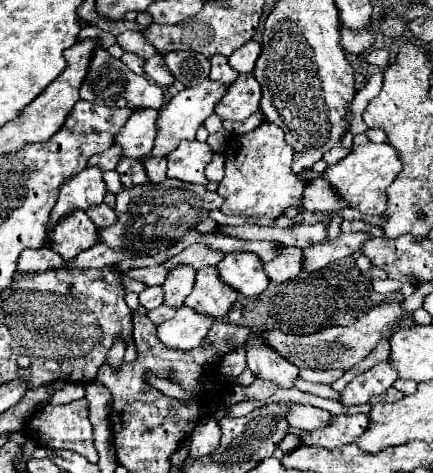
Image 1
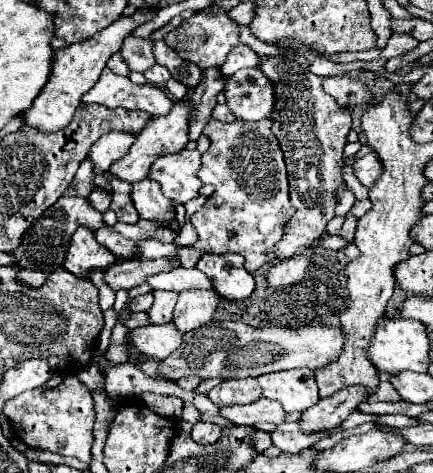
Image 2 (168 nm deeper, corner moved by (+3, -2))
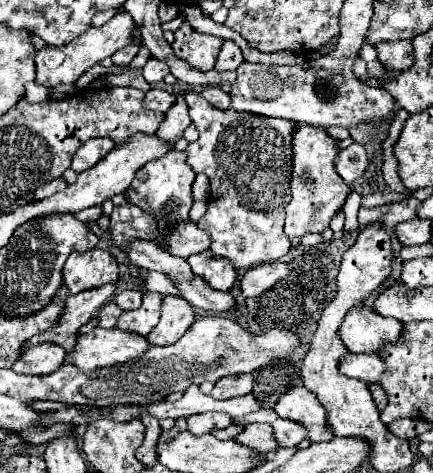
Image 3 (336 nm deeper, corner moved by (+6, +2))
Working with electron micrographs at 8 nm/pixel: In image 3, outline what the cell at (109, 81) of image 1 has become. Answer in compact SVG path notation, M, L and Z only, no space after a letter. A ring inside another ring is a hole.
M150 89L146 93L146 99L144 99L144 107L146 109L152 109L152 111L160 111L160 113L166 113L172 103L176 103L176 95L164 91L164 89Z

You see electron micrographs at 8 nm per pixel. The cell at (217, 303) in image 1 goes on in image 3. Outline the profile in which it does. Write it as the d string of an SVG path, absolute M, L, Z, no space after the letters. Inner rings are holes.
M164 297L162 309L160 309L160 321L158 325L146 335L148 343L152 345L172 345L176 343L186 329L194 323L192 305L182 297Z

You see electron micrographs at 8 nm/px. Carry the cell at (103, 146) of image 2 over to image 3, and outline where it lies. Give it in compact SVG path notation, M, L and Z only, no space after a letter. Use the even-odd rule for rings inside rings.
M96 137L96 139L88 139L76 153L72 159L72 169L76 173L82 173L90 167L94 167L100 159L104 159L108 155L108 151L112 151L114 143L108 137Z

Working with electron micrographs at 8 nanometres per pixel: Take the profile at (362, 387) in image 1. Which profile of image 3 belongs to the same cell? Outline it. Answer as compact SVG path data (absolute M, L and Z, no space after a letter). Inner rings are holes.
M276 419L272 423L272 429L276 433L276 443L280 443L280 449L296 447L306 435L304 427L300 427L300 423L294 423L290 419Z

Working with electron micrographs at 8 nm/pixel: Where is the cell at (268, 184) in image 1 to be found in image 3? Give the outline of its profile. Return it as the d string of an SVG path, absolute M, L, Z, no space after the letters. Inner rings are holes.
M184 91L184 101L188 103L192 123L196 125L200 133L198 141L190 143L186 149L188 165L192 165L196 173L204 173L210 179L208 211L196 223L200 229L208 231L208 235L212 237L210 251L218 257L232 261L236 271L278 261L292 247L282 227L284 227L284 217L286 217L286 205L290 203L292 135L294 135L296 123L286 121L286 119L252 115L252 113L238 113L234 109L220 111L212 107L198 91Z

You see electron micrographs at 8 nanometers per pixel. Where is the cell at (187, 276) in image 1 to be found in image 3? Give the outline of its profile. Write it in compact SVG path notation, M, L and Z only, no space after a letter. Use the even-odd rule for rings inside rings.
M144 293L144 301L138 309L134 311L124 311L118 317L116 329L122 331L132 331L136 335L148 335L158 319L160 319L160 303L162 303L162 295L160 293Z

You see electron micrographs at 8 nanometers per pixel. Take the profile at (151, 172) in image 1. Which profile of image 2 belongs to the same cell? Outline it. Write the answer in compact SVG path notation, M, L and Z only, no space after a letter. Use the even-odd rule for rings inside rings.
M143 179L139 183L133 183L133 191L131 191L131 199L135 209L139 211L141 219L149 219L149 221L171 221L171 227L179 233L181 227L175 221L175 207L171 203L171 199L167 199L163 195L163 191L159 191L159 183L155 183L153 179Z

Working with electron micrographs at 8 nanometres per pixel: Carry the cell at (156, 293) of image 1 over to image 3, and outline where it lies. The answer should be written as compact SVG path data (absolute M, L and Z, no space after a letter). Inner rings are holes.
M126 289L126 291L120 291L120 293L114 297L114 303L116 303L122 311L138 309L138 307L142 305L142 291L140 291L140 289Z

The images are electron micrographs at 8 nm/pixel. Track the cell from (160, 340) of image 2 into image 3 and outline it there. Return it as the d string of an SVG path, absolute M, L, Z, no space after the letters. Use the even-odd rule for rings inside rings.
M96 327L88 333L76 333L76 345L70 353L66 353L64 363L82 371L94 371L138 359L150 347L152 345L142 335Z

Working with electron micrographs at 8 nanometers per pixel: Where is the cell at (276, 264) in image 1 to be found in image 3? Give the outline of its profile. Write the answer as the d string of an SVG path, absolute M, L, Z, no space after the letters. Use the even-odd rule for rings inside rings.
M296 127L294 133L294 169L292 169L292 201L286 207L286 225L284 233L292 239L292 245L298 245L304 233L322 233L330 219L342 209L350 187L340 179L334 167L334 159L340 153L338 141L328 137L320 127Z

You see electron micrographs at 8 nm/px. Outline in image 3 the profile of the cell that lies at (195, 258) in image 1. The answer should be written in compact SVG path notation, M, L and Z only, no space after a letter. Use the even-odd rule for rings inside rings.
M104 285L98 289L88 289L80 295L70 295L64 303L64 315L60 315L60 323L56 323L56 327L50 327L50 331L44 331L28 339L28 343L24 343L22 349L34 347L44 341L56 341L60 347L70 351L74 347L74 333L84 323L88 323L102 305L110 301L114 289L116 285Z

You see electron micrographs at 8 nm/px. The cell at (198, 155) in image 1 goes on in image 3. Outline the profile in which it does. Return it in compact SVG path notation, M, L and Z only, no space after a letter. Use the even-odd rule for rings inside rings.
M168 151L164 157L144 165L132 185L128 187L128 191L124 193L126 201L140 207L142 211L150 213L152 217L160 219L162 227L168 231L172 227L176 227L176 223L188 223L190 217L188 217L188 211L192 207L192 183L194 183L194 177L196 173L192 171L192 167L188 167L186 163L186 153L182 151Z

